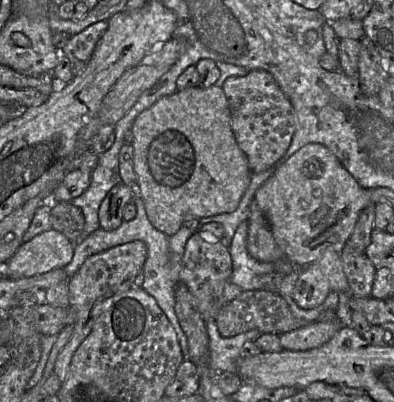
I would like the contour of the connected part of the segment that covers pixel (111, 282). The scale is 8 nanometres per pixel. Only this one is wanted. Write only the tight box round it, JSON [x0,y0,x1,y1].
[53,240,146,383]

